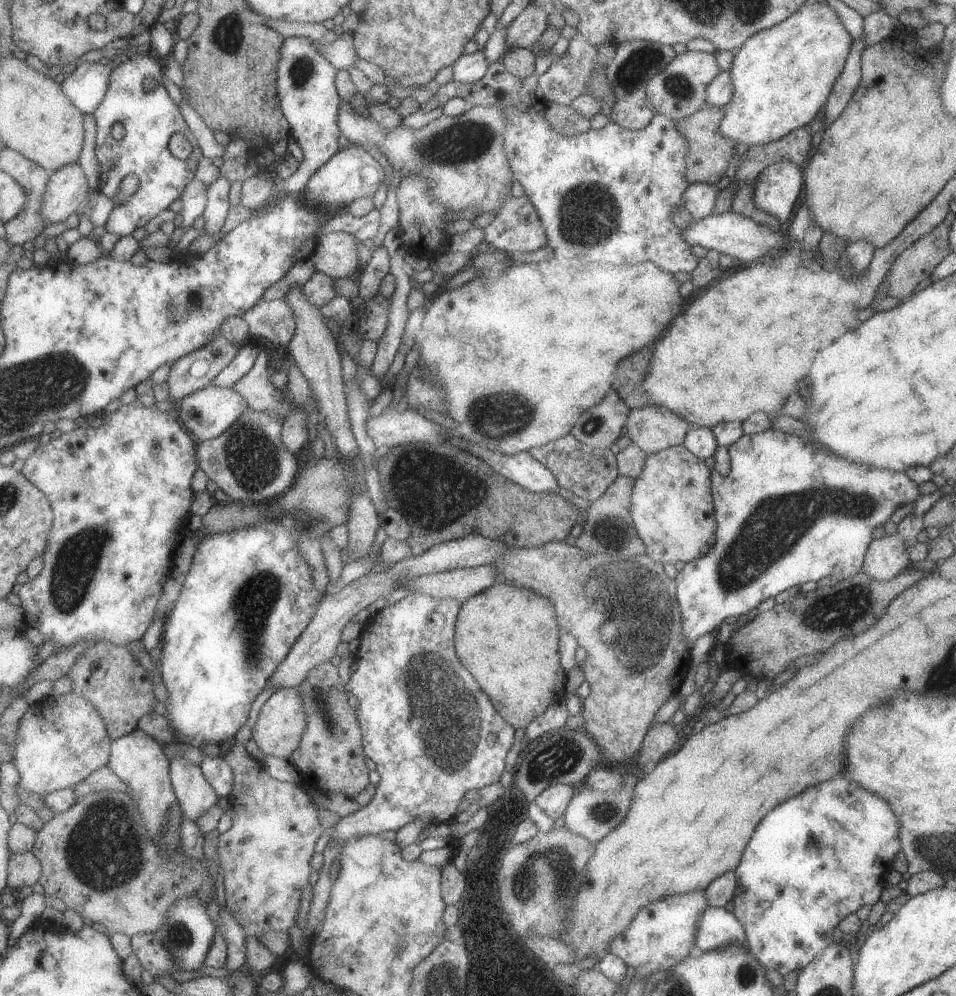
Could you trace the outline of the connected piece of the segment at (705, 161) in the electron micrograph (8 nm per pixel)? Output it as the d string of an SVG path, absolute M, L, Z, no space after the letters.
M704 106L695 114L675 122L675 130L686 140L689 147L685 166L685 178L689 184L705 183L716 186L724 184L725 170L735 152L736 144L718 133L722 118L723 109Z

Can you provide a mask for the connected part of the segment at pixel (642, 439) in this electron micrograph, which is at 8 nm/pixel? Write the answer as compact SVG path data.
M647 404L642 409L632 409L625 423L625 431L633 444L636 444L646 455L658 453L668 448L683 445L690 424L666 408Z

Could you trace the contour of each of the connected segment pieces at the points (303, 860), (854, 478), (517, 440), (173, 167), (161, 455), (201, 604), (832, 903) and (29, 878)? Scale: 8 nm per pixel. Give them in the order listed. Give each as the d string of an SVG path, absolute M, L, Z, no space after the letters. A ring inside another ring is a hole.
M237 743L226 756L236 778L236 787L231 795L233 827L220 836L219 852L221 868L224 869L227 906L236 919L243 924L249 937L258 937L268 931L288 932L298 922L304 886L314 874L312 858L320 838L329 831L320 820L309 790L304 784L296 785L277 780L264 763L250 758L246 746Z
M773 429L766 430L765 432L760 432L757 434L744 434L737 442L734 442L730 447L728 447L729 458L731 459L731 472L728 476L722 478L716 470L712 471L712 482L711 482L711 492L713 495L713 502L715 503L715 518L717 521L717 532L716 532L716 543L712 548L712 551L708 555L704 555L703 557L693 559L691 562L686 563L686 566L682 568L682 571L676 576L674 582L677 589L676 599L678 599L678 605L681 610L681 633L683 638L685 639L686 644L692 647L693 643L708 633L716 633L717 629L721 626L721 623L728 617L735 616L740 617L752 609L757 608L763 601L774 598L781 592L784 592L786 589L789 589L793 586L800 587L804 582L815 582L818 583L824 577L834 576L838 581L845 580L846 578L851 578L855 576L858 572L863 571L863 563L865 560L866 552L868 551L868 546L873 542L873 532L874 529L878 526L885 525L889 520L891 520L892 514L899 508L907 505L908 503L914 502L914 500L918 500L922 497L920 494L920 490L918 490L918 485L915 484L906 473L896 473L888 471L887 469L870 469L865 465L860 465L857 463L852 463L838 457L837 455L832 455L827 451L822 451L812 440L808 440L804 437L798 437L795 435L785 434L781 431L774 431Z
M556 258L540 264L514 264L495 277L476 279L454 290L445 291L438 298L430 300L422 330L416 335L416 343L421 349L419 364L423 365L424 371L433 373L435 384L445 391L449 414L446 412L445 418L442 419L455 421L457 434L467 442L504 455L515 456L561 440L573 433L585 411L595 407L607 395L608 388L612 387L612 380L615 378L614 372L619 365L618 360L660 338L664 326L672 324L672 320L680 314L678 310L682 308L680 302L684 302L684 298L678 294L680 292L678 284L680 283L670 272L661 270L649 261L633 266L612 266L612 264L588 264L582 258L574 260Z
M132 52L113 70L107 98L95 113L99 126L98 158L104 164L104 170L110 168L109 176L102 176L100 190L114 199L120 194L122 182L130 174L136 175L140 180L136 193L114 210L108 222L107 230L121 237L132 235L138 228L150 224L152 218L171 209L176 200L182 199L188 184L196 179L200 158L205 156L196 134L191 132L182 108L174 101L164 84L166 77L165 62L158 55ZM149 77L159 82L158 90L148 91L145 88L145 81ZM116 124L122 124L126 129L122 140L116 140L114 136ZM176 133L185 135L194 147L192 156L186 161L178 160L170 150L170 140Z
M136 400L133 404L123 405L115 414L101 415L104 424L100 428L77 428L64 433L56 440L51 440L38 448L30 459L25 460L23 474L32 480L43 492L48 494L55 509L55 524L49 537L48 552L46 552L46 568L38 578L24 584L16 584L12 594L17 595L25 609L27 624L40 631L45 640L53 640L57 651L70 649L81 643L112 642L128 647L130 644L142 641L150 626L155 622L156 606L162 598L164 584L170 580L175 570L175 555L189 538L191 532L187 529L193 514L196 492L192 486L194 476L201 469L199 458L200 443L190 434L186 425L180 420L176 411L162 412L158 408L144 406Z
M265 523L262 527L225 533L224 535L211 535L199 540L201 546L195 557L195 564L187 575L182 594L177 603L171 608L169 619L166 619L168 627L161 640L164 649L160 663L163 682L170 694L166 702L167 718L176 730L182 743L189 743L196 747L204 744L218 744L220 746L236 739L238 732L249 725L250 718L256 700L262 692L265 692L271 684L272 678L279 672L280 666L288 659L290 652L295 648L296 642L307 632L310 624L315 620L320 606L323 604L326 593L320 591L315 584L313 571L301 552L300 530L290 530L290 526L284 523Z
M844 774L831 779L830 781L806 788L802 794L796 798L790 798L784 804L778 804L772 808L764 820L758 824L753 838L747 843L744 850L740 865L735 869L738 878L738 887L734 894L733 901L735 906L734 914L736 919L742 924L745 934L747 935L749 952L764 966L766 969L776 970L784 976L794 970L802 970L812 960L819 956L832 942L836 940L836 931L839 923L846 916L856 913L862 906L869 905L872 907L876 902L881 900L882 890L887 885L886 875L894 870L893 863L896 856L902 851L900 843L900 822L897 815L892 811L886 800L879 795L869 792L867 789L860 787L856 782L851 782Z
M33 851L16 853L12 858L9 886L20 889L24 886L35 888L41 883L44 872L42 860Z

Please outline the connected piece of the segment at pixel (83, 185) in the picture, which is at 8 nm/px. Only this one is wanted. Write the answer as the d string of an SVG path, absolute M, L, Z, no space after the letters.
M80 164L69 165L52 174L41 209L48 225L66 222L78 210L89 204L92 189Z

